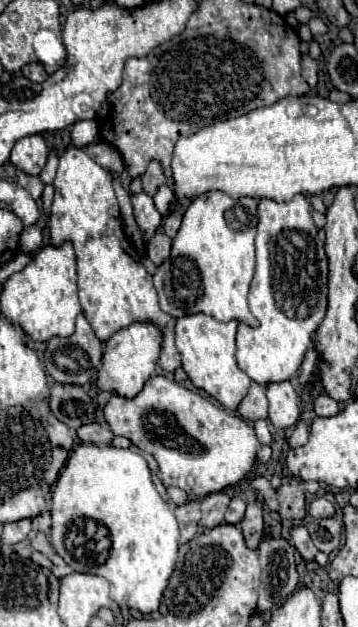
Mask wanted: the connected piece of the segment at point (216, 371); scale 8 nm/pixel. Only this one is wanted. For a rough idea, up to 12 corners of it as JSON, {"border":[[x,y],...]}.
{"border":[[206,314],[176,322],[192,384],[238,410],[250,378],[238,368],[236,326]]}

